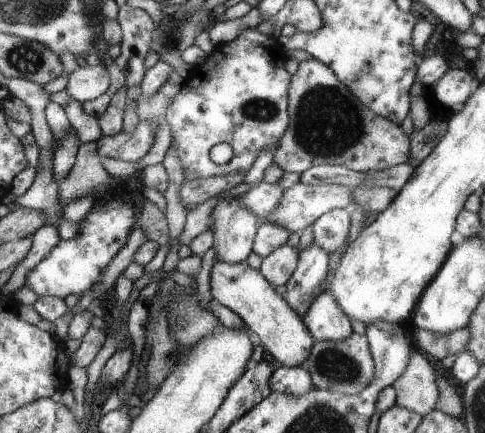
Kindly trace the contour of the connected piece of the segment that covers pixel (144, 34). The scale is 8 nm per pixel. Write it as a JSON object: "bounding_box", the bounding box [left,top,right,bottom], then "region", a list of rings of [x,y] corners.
{"bounding_box":[112,4,156,87],"region":[[[126,4],[118,7],[116,21],[122,30],[122,39],[112,64],[123,74],[127,87],[140,86],[146,71],[143,59],[149,51],[152,35],[156,32],[155,24],[146,11]]]}

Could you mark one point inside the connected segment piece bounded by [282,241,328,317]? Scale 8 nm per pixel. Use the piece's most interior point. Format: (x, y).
(307, 280)

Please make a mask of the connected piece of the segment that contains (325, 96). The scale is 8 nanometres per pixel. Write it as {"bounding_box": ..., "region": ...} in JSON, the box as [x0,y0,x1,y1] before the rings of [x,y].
{"bounding_box":[272,59,410,174],"region":[[[317,59],[298,62],[288,84],[288,123],[279,137],[272,155],[272,162],[282,172],[301,174],[315,165],[339,165],[346,169],[365,173],[382,171],[389,167],[406,163],[410,148],[410,137],[403,133],[400,125],[381,115],[374,115],[350,93],[350,90],[337,80],[335,73]]]}

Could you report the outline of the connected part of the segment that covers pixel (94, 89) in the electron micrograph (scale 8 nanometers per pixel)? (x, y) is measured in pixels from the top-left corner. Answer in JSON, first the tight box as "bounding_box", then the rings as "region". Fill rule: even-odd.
{"bounding_box":[65,65,110,103],"region":[[[85,65],[68,74],[65,92],[78,103],[82,103],[103,94],[110,85],[105,65]]]}

